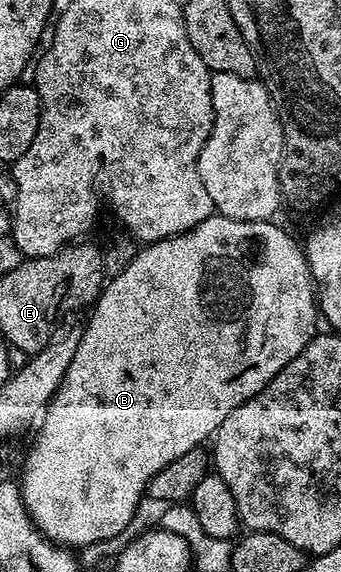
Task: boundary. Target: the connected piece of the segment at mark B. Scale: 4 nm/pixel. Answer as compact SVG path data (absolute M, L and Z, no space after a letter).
M212 216L208 220L201 222L196 228L192 228L183 234L178 234L175 238L165 238L159 242L143 245L139 249L138 255L132 260L132 264L128 264L128 268L124 268L124 272L120 272L120 276L109 279L103 285L101 294L98 295L92 309L89 311L89 314L91 314L90 319L86 322L86 331L84 329L81 331L76 356L72 356L72 364L68 364L68 372L64 376L62 386L54 393L54 397L50 399L49 406L45 407L44 413L41 415L40 423L42 422L42 427L39 428L38 435L35 436L34 443L31 444L30 451L26 454L26 463L22 466L22 478L20 477L22 503L26 505L26 511L30 513L31 520L45 538L50 539L51 542L57 545L75 548L74 546L94 546L97 542L106 542L109 538L114 538L117 534L124 533L126 525L133 520L134 513L138 510L138 501L144 498L146 494L146 486L152 480L152 476L156 476L156 472L160 472L160 468L172 464L172 460L180 460L180 456L184 456L184 452L199 449L203 445L202 441L205 438L206 441L213 439L214 434L220 428L220 424L224 424L224 420L228 420L230 413L236 408L240 408L240 404L252 400L252 396L256 396L268 385L308 345L310 339L315 337L316 329L314 330L314 325L320 322L320 310L316 305L316 283L310 276L310 266L306 262L305 249L299 243L297 246L280 227L273 226L274 224L270 220L265 222L241 222L235 218Z

